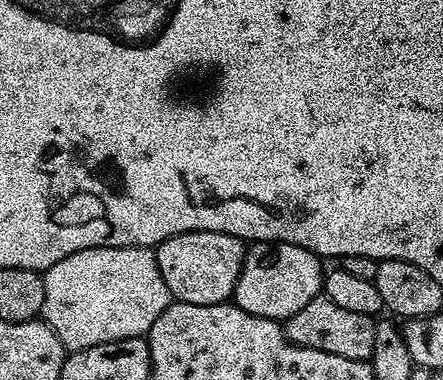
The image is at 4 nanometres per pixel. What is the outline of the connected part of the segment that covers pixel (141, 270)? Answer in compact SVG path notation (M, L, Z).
M150 248L78 250L78 254L70 254L70 258L54 262L54 266L50 266L42 275L44 297L40 316L44 323L52 327L69 353L86 350L90 346L102 346L115 340L147 337L150 326L158 322L158 314L162 314L162 310L166 310L170 303L166 282L162 282L162 270L158 270L156 253Z

